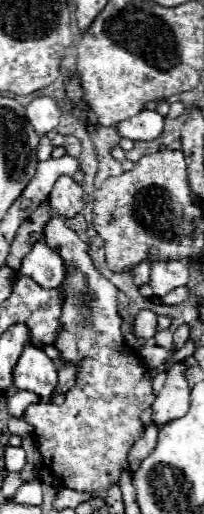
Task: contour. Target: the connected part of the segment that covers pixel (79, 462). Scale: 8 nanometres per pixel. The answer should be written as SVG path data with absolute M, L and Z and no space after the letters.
M51 214L43 228L45 244L53 248L61 260L65 260L65 268L69 268L69 276L65 276L65 284L61 284L61 332L57 334L57 344L53 344L59 350L59 356L63 362L71 362L77 366L77 380L71 390L65 392L63 404L31 404L23 418L33 426L33 436L37 442L37 448L43 456L43 462L53 470L57 478L63 480L63 484L77 492L89 492L97 498L107 498L107 490L111 484L117 484L121 478L121 472L127 468L127 452L135 444L137 438L143 436L143 422L141 412L147 410L153 404L153 388L151 388L151 372L143 364L143 360L137 356L135 350L131 350L123 336L121 336L121 316L117 312L117 288L103 278L97 268L93 266L93 260L87 254L87 244L65 226L63 218L59 214Z

